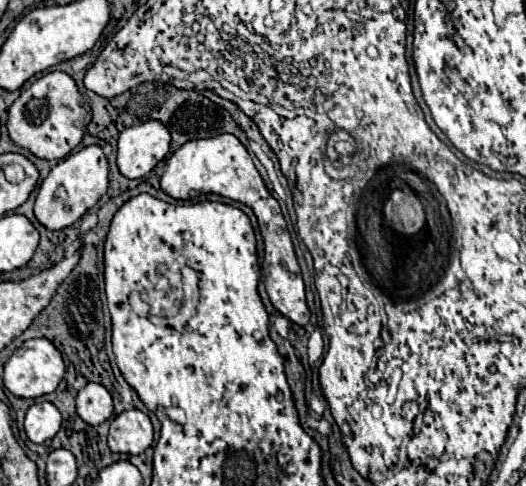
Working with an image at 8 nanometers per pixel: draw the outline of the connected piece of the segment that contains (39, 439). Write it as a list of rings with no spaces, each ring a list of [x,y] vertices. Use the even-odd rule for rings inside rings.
[[[49,401],[33,403],[25,415],[25,433],[33,443],[45,443],[55,437],[61,427],[61,413]]]

